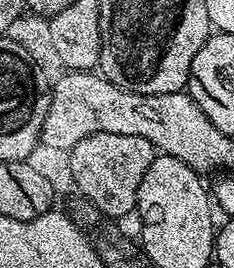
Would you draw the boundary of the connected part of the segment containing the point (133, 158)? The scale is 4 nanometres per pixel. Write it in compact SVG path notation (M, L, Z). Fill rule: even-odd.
M95 131L90 137L78 141L78 145L67 152L66 159L79 194L93 203L101 215L112 221L120 221L123 215L136 211L138 185L142 185L142 177L146 177L146 169L150 169L157 154L156 148L146 141L146 137Z

